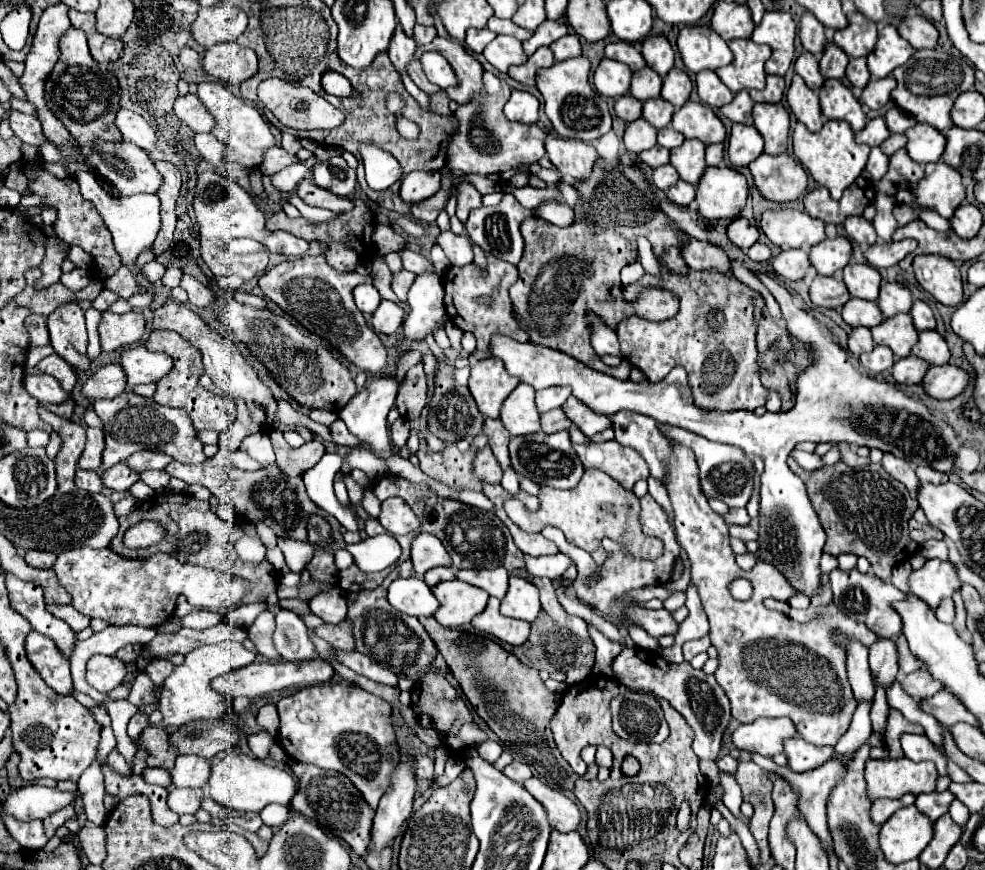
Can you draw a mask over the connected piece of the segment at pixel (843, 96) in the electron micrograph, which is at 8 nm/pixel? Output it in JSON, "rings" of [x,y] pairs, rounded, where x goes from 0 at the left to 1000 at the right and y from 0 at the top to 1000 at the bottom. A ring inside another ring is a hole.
{"rings":[[[839,91],[832,102],[832,123],[839,137],[857,137],[865,151],[873,151],[879,144],[879,132],[865,105],[851,91]]]}

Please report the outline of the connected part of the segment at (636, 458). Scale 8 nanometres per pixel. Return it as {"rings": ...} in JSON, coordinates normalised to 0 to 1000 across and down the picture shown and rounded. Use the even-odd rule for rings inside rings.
{"rings":[[[627,507],[613,509],[587,509],[583,511],[593,539],[605,537],[613,544],[619,544],[636,564],[642,564],[644,555],[658,548],[656,530],[648,523],[646,516],[627,511]]]}

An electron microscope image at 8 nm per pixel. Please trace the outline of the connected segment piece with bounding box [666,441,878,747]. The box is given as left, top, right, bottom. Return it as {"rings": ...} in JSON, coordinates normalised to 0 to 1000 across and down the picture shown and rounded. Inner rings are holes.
{"rings":[[[688,507],[678,509],[676,562],[684,583],[686,617],[698,636],[701,670],[709,677],[721,714],[721,737],[729,746],[731,760],[725,778],[741,803],[743,822],[751,831],[770,824],[800,824],[816,852],[847,859],[861,840],[871,810],[859,780],[859,746],[847,732],[849,728],[861,732],[865,728],[865,734],[875,741],[885,741],[891,732],[879,718],[857,709],[847,693],[830,700],[830,707],[820,716],[808,716],[800,707],[776,698],[774,691],[780,682],[796,677],[796,661],[776,645],[768,647],[761,656],[753,656],[747,649],[739,603],[733,592],[721,585],[719,574],[711,564],[705,521]],[[747,663],[755,663],[765,672],[765,684],[759,691],[741,686],[739,670]]]}

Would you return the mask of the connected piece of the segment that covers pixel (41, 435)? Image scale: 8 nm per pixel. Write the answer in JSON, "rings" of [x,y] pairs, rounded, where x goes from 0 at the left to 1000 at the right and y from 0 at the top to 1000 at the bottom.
{"rings":[[[30,495],[28,498],[28,511],[30,514],[47,514],[49,511],[49,498],[47,495]]]}

